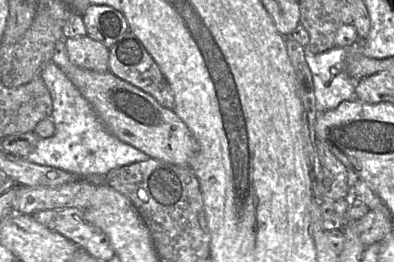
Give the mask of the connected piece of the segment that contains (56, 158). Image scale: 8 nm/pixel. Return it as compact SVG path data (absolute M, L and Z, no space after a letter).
M53 61L45 67L42 79L52 98L50 118L55 124L55 133L48 138L39 138L36 147L25 157L28 161L59 168L77 177L88 177L106 176L113 169L150 158L107 130L89 102Z

